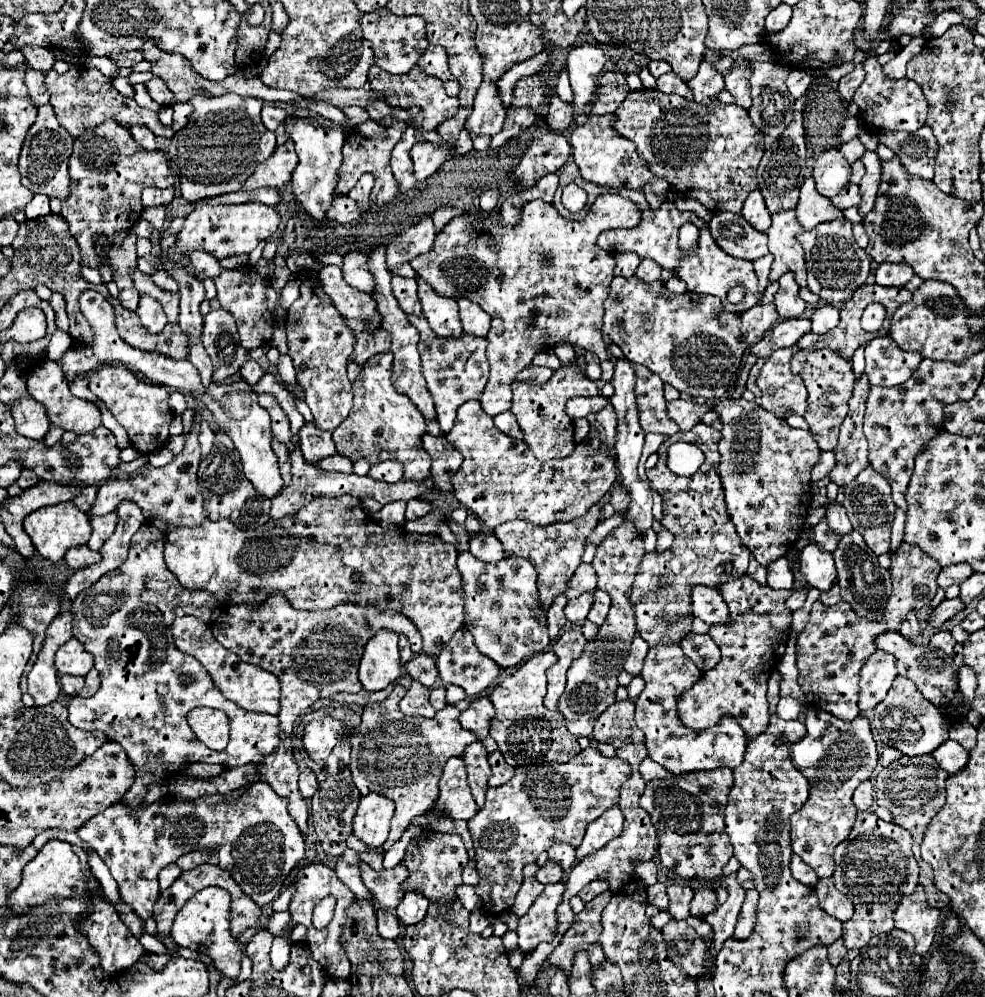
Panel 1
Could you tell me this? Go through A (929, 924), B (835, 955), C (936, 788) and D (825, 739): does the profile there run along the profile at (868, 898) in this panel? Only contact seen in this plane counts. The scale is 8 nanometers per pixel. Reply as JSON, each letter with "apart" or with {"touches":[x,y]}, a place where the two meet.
{"A":{"touches":[899,903]},"B":{"touches":[844,944]},"C":{"touches":[911,847]},"D":{"touches":[842,842]}}

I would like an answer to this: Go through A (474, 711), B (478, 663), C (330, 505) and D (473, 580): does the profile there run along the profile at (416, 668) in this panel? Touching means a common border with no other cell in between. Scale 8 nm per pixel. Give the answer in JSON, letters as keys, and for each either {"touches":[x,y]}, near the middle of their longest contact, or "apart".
{"A":"apart","B":{"touches":[436,666]},"C":{"touches":[427,654]},"D":"apart"}

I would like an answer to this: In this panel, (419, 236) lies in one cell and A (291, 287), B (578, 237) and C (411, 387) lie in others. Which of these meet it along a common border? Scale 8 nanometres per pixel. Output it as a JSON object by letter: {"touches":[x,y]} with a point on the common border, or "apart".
{"A":"apart","B":{"touches":[425,253]},"C":{"touches":[385,261]}}

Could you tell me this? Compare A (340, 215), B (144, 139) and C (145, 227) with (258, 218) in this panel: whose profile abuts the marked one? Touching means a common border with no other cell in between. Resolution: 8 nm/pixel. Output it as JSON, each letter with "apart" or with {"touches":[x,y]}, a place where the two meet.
{"A":"apart","B":"apart","C":"apart"}

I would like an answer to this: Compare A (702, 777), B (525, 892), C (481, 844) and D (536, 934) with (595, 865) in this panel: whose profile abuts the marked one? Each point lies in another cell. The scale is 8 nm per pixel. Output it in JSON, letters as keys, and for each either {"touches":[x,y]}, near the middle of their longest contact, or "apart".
{"A":{"touches":[650,819]},"B":"apart","C":{"touches":[622,786]},"D":{"touches":[557,907]}}

